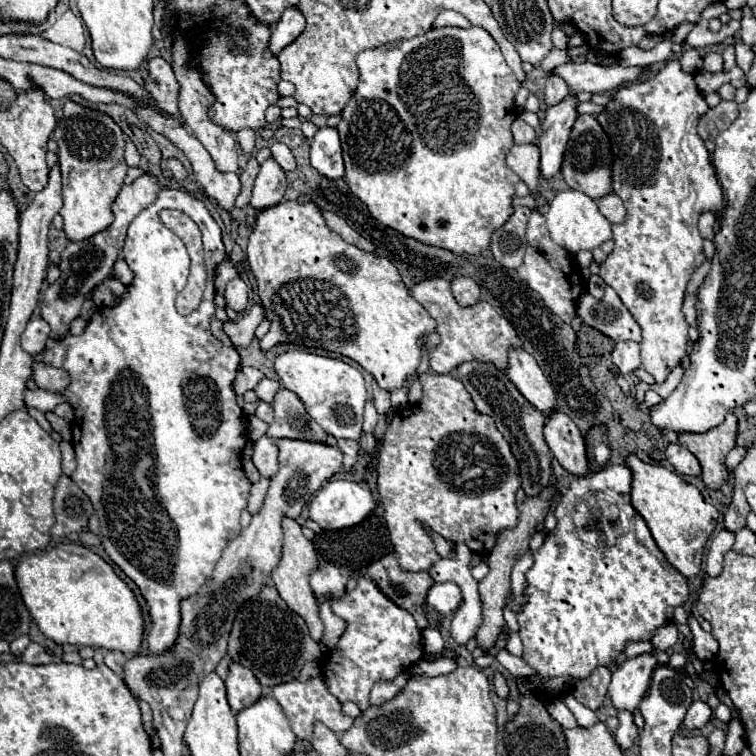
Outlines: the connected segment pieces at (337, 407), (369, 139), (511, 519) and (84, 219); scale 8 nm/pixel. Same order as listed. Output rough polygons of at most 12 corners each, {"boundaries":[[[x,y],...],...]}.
{"boundaries":[[[299,349],[275,373],[333,439],[359,439],[367,389],[341,359]],[[481,27],[357,55],[345,181],[477,255],[511,215],[521,83]],[[423,373],[377,491],[405,571],[425,525],[487,555],[519,517],[519,467],[459,379]],[[67,99],[53,137],[69,241],[111,225],[125,133]]]}

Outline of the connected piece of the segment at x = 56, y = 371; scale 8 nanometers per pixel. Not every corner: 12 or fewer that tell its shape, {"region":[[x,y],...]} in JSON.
{"region":[[43,361],[33,363],[33,381],[47,391],[63,391],[69,373]]}

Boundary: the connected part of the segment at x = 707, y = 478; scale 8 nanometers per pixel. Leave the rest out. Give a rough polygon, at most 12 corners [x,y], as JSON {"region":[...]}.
{"region":[[737,417],[705,433],[679,433],[701,463],[709,489],[727,479],[725,457],[735,447]]}

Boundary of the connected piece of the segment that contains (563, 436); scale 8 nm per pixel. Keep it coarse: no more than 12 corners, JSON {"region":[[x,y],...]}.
{"region":[[567,415],[547,419],[545,441],[567,473],[589,475],[585,439]]}

